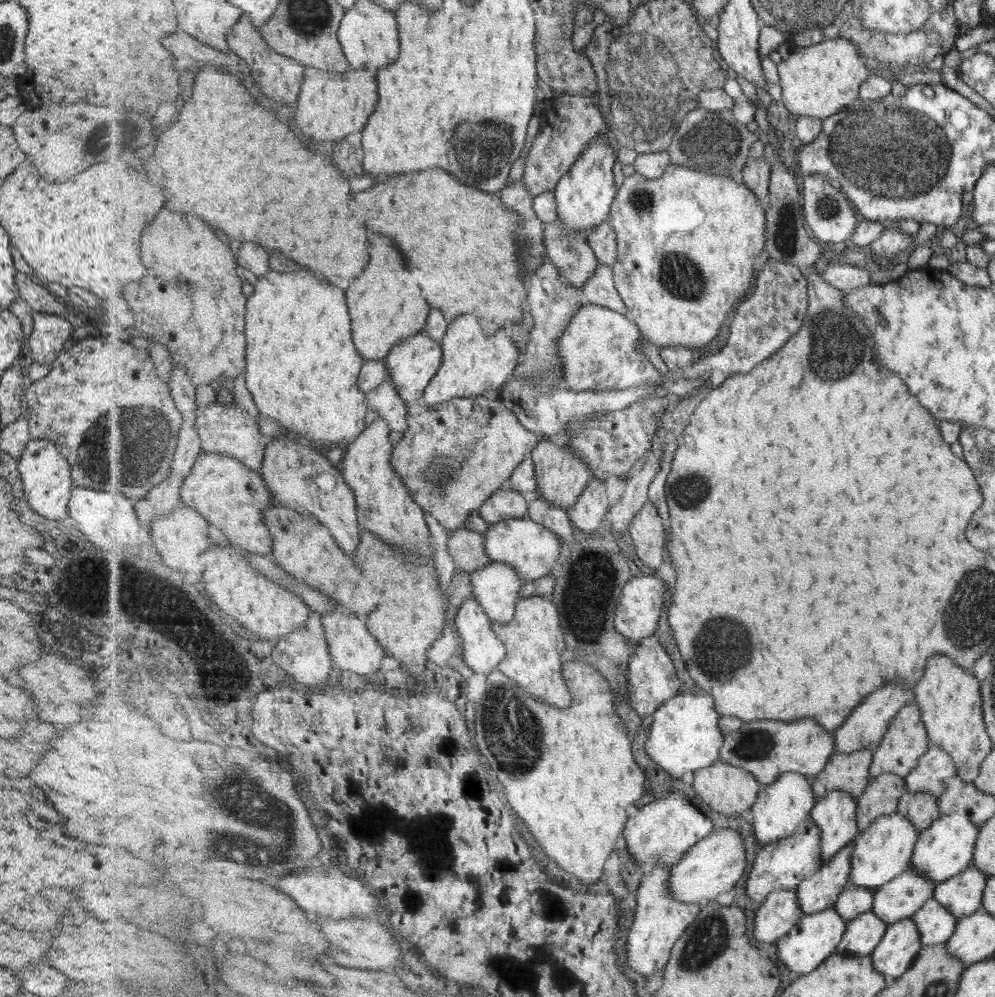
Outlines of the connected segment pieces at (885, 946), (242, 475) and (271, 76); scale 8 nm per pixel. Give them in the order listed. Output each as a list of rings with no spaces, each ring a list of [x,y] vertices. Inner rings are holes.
[[[913,918],[888,925],[884,939],[871,954],[875,968],[891,981],[912,967],[923,947],[919,927]]]
[[[203,452],[180,488],[183,500],[207,522],[217,522],[217,528],[229,542],[251,553],[265,554],[271,550],[273,534],[265,524],[263,512],[273,506],[272,492],[260,470],[249,468],[231,455]]]
[[[243,12],[241,20],[232,28],[230,32],[230,42],[233,42],[235,54],[240,54],[251,65],[251,70],[257,74],[257,82],[261,90],[269,96],[275,98],[277,102],[295,102],[301,92],[301,84],[305,80],[306,68],[298,60],[288,56],[283,56],[275,52],[267,42],[260,29],[252,23],[251,16]],[[275,94],[275,96],[273,96]]]

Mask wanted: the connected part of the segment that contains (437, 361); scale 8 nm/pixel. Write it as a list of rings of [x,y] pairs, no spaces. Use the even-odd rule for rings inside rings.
[[[425,330],[419,331],[416,335],[404,340],[404,343],[397,344],[396,347],[393,347],[393,350],[386,358],[387,368],[389,368],[390,380],[393,380],[397,385],[399,395],[406,400],[407,406],[413,400],[423,398],[429,383],[439,373],[439,369],[443,365],[443,360],[444,348],[442,347],[442,342],[433,340]]]

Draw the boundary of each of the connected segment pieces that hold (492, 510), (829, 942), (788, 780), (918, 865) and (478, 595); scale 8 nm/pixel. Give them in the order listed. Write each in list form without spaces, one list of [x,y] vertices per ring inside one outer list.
[[[499,488],[495,494],[491,494],[491,498],[485,500],[479,513],[488,526],[509,519],[525,519],[529,518],[529,501],[529,496],[513,488]]]
[[[835,907],[821,913],[804,915],[787,936],[776,942],[777,956],[789,971],[797,972],[799,975],[808,975],[816,971],[820,964],[823,964],[838,950],[847,927],[848,921],[836,912]]]
[[[784,772],[775,783],[763,788],[755,806],[751,809],[755,839],[762,847],[790,837],[811,819],[817,801],[813,781],[800,772]]]
[[[941,815],[931,827],[920,833],[920,840],[917,841],[913,852],[910,868],[917,870],[917,874],[923,874],[925,878],[935,881],[937,885],[942,884],[945,880],[953,879],[953,876],[959,875],[971,864],[978,834],[979,828],[971,824],[971,821],[965,816]]]
[[[493,561],[485,568],[471,574],[471,590],[473,598],[480,602],[491,620],[501,624],[510,623],[516,613],[517,603],[520,602],[519,592],[525,580],[518,575],[515,567],[507,563]]]

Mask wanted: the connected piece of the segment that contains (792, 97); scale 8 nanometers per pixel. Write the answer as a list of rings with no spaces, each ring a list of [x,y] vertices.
[[[831,38],[798,48],[777,64],[784,106],[799,117],[812,116],[821,120],[843,111],[858,99],[862,84],[873,76],[865,59],[853,40]]]

